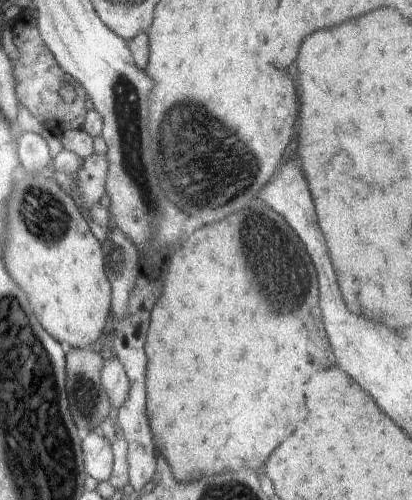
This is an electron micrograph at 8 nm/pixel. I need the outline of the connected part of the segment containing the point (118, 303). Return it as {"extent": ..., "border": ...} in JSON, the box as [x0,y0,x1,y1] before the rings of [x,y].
{"extent":[101,226,143,321],"border":[[[111,226],[110,235],[101,244],[105,258],[105,273],[111,285],[112,321],[124,319],[130,293],[142,280],[143,272],[134,243],[120,229]]]}

